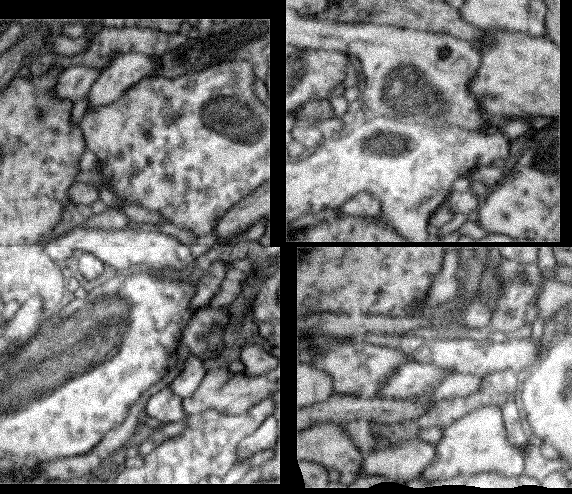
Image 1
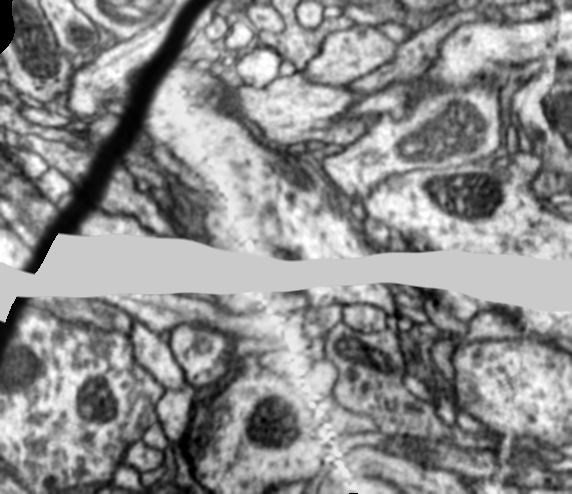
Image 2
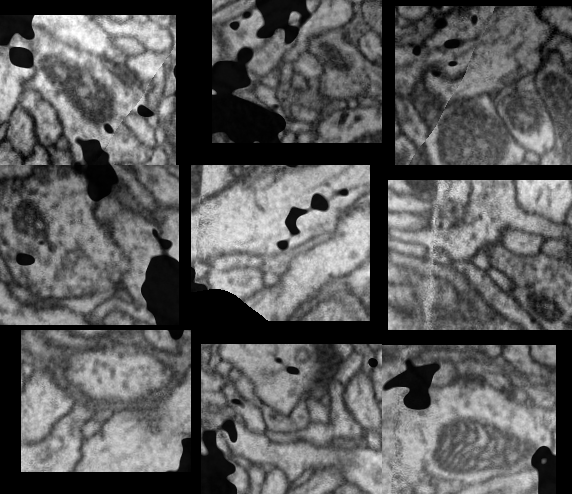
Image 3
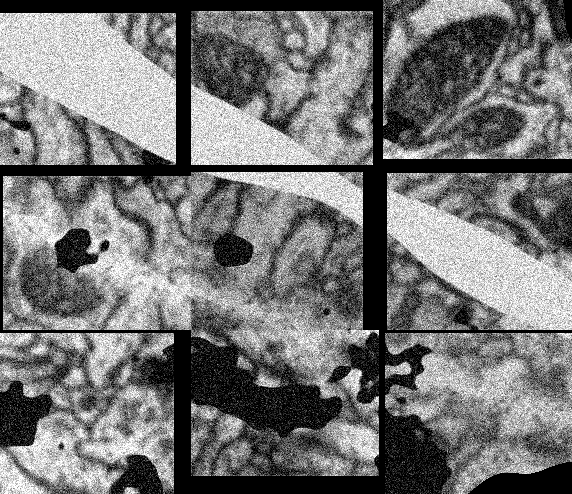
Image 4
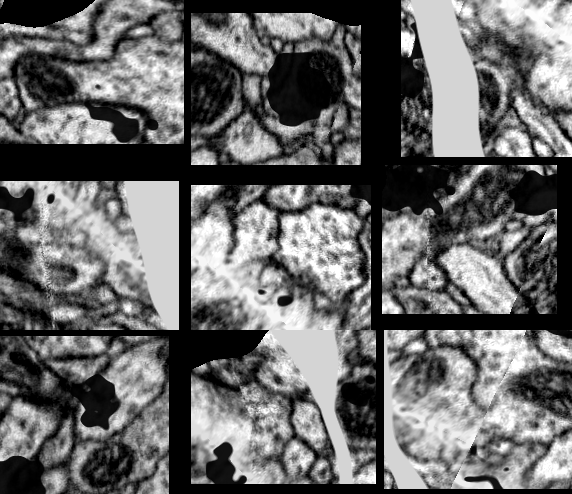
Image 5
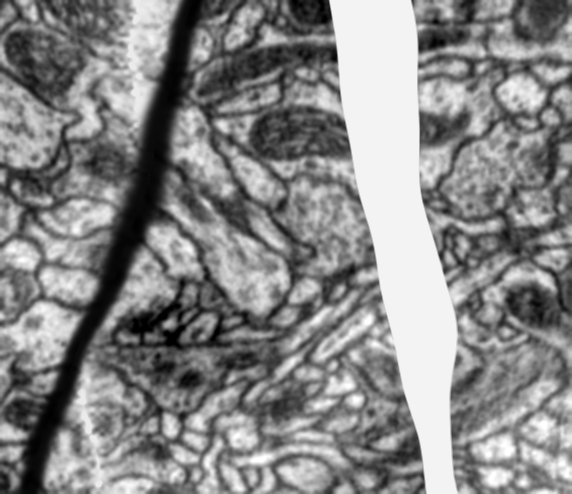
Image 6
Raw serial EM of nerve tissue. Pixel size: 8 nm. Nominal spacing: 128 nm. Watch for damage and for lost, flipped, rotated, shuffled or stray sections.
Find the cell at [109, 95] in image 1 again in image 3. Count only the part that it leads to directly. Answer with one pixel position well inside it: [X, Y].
[359, 401]

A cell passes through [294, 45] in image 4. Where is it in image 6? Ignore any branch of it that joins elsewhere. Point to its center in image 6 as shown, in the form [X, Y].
[310, 475]

